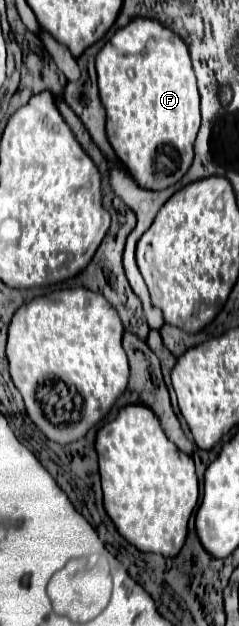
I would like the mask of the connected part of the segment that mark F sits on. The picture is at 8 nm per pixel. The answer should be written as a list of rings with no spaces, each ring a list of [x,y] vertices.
[[[136,17],[118,29],[108,47],[96,57],[98,87],[106,109],[106,135],[116,157],[126,165],[142,189],[160,191],[184,177],[194,159],[194,141],[200,129],[200,93],[186,43],[158,21]]]

